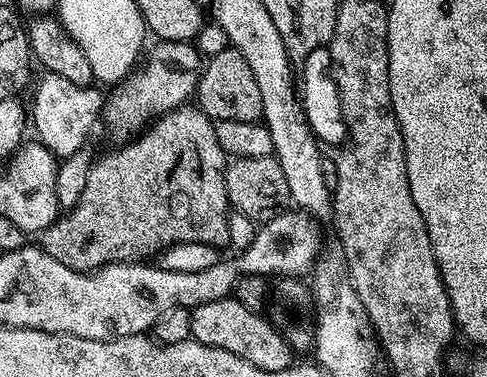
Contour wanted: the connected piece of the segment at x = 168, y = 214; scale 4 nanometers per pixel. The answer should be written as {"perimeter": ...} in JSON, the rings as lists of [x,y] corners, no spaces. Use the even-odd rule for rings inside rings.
{"perimeter":[[[187,104],[177,106],[175,110],[169,110],[166,114],[154,119],[141,134],[123,141],[115,150],[107,152],[103,158],[99,157],[88,176],[88,184],[80,196],[80,200],[59,217],[58,221],[52,223],[47,230],[43,230],[40,235],[40,245],[55,260],[60,260],[60,264],[68,264],[68,268],[77,270],[99,270],[101,266],[111,266],[117,262],[141,262],[153,259],[162,253],[172,244],[181,242],[199,242],[200,244],[212,244],[219,248],[225,247],[229,243],[228,220],[232,213],[232,207],[228,200],[228,188],[226,187],[226,167],[228,156],[224,148],[220,148],[220,140],[216,136],[215,123],[203,112],[201,106],[197,104]]]}

